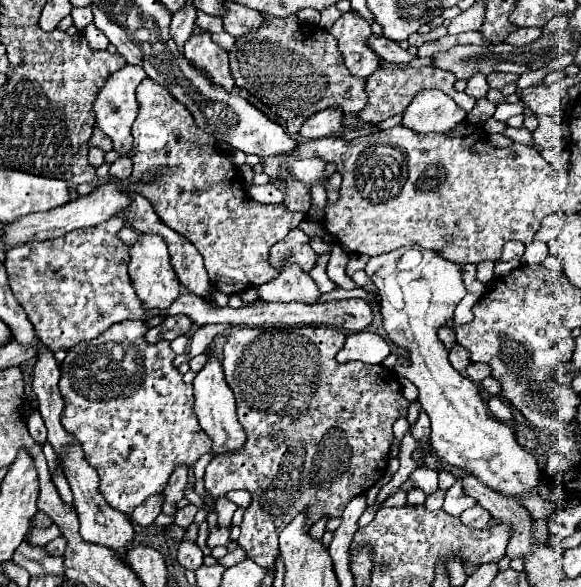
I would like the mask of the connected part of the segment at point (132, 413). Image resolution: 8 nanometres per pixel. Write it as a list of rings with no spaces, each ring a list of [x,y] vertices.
[[[142,320],[114,324],[98,338],[78,342],[60,364],[60,392],[64,396],[62,426],[80,440],[86,460],[100,476],[100,494],[122,514],[132,514],[150,494],[160,494],[176,466],[192,466],[202,454],[210,452],[210,438],[198,426],[194,414],[194,388],[182,382],[182,374],[172,364],[176,354],[170,342],[146,342],[148,328]]]

